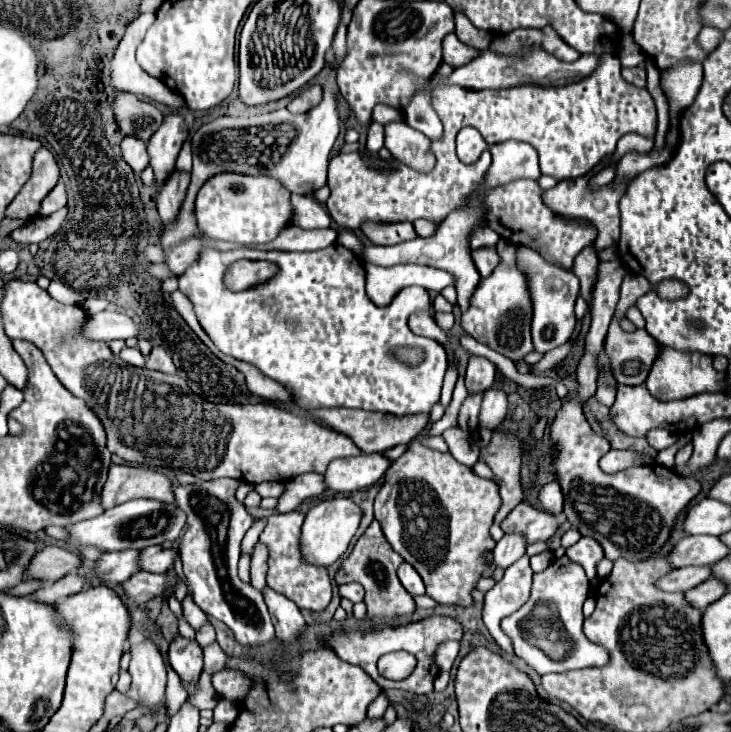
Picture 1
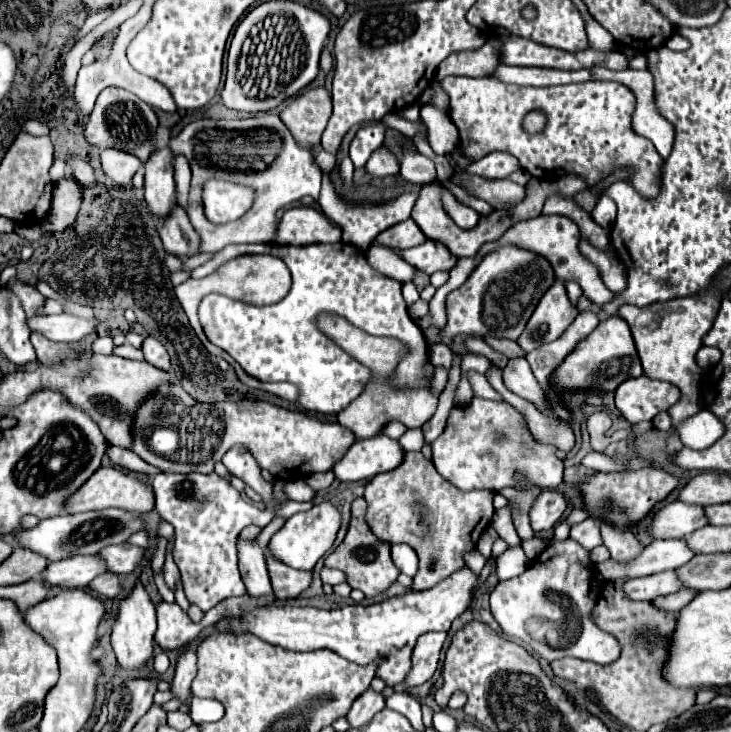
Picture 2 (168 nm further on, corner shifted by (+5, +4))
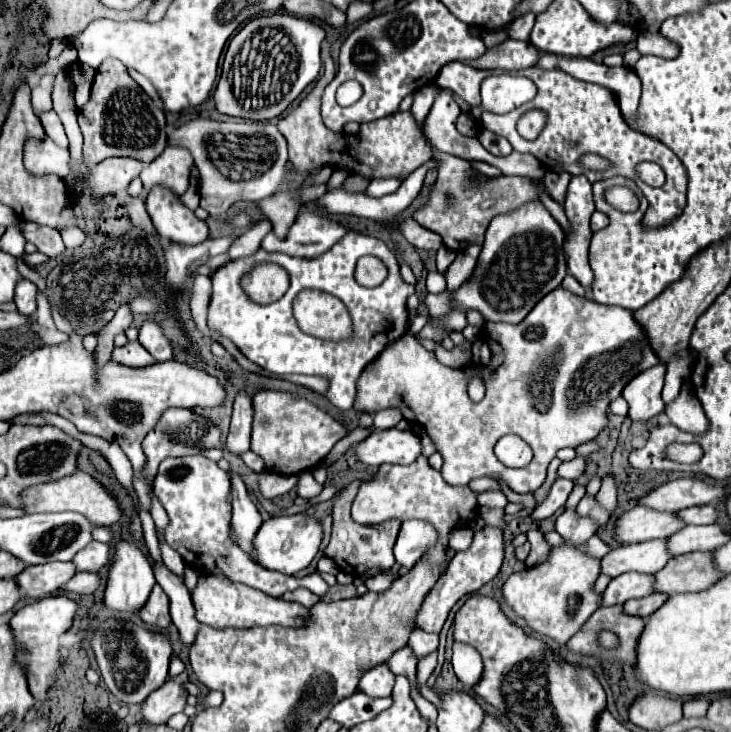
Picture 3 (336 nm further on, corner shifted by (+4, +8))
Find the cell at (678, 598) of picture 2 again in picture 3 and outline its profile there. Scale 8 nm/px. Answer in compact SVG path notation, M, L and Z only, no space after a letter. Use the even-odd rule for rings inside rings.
M654 592L646 598L638 598L638 600L628 600L624 604L624 612L626 614L632 614L632 616L644 616L648 618L650 614L654 614L664 602L668 600L668 594L662 594L662 592Z

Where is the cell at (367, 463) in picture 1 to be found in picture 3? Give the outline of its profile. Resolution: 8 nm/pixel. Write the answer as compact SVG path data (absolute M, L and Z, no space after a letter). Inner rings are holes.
M374 430L356 446L356 458L366 466L412 464L420 456L420 438L414 432Z

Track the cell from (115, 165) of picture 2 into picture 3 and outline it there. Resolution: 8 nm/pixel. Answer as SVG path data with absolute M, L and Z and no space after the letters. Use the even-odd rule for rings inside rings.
M106 158L88 170L92 194L114 194L118 190L128 188L132 178L142 172L144 164L136 158Z

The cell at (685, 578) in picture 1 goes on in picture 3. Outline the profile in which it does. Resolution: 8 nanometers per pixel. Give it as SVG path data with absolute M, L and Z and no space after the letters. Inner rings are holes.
M628 572L628 574L616 576L608 584L608 588L602 594L602 606L624 604L630 598L644 598L644 596L648 596L652 592L656 592L656 588L654 588L654 576L652 574Z

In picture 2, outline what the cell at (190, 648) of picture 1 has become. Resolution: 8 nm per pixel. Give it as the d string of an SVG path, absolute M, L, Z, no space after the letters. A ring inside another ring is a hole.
M161 600L157 604L157 632L155 642L163 650L179 650L193 642L201 632L201 624L191 622L187 612L179 608L177 602Z

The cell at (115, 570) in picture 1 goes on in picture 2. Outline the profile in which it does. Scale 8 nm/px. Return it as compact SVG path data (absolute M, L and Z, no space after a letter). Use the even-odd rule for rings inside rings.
M75 556L59 562L51 562L47 570L43 570L41 578L51 588L85 588L95 576L107 572L105 562L99 556Z

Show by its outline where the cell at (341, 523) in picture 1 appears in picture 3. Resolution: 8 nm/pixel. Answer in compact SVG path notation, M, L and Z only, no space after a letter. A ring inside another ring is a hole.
M306 514L280 516L270 518L260 526L260 534L256 534L256 556L258 564L268 570L278 570L284 574L298 574L304 570L320 550L324 538L324 528L320 520Z

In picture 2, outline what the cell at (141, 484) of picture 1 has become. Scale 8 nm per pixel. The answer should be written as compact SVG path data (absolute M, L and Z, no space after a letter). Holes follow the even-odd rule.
M99 468L75 494L71 494L71 498L67 498L65 502L65 510L71 514L77 512L91 512L91 510L105 510L105 508L121 508L121 510L131 510L137 514L149 512L155 506L155 496L153 490L137 480L133 474L123 472L119 468Z

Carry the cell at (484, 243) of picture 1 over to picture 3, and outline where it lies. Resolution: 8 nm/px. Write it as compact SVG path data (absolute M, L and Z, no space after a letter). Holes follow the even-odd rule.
M376 178L366 188L366 194L380 198L380 196L386 196L386 194L392 194L394 190L398 190L400 184L402 184L402 178Z

